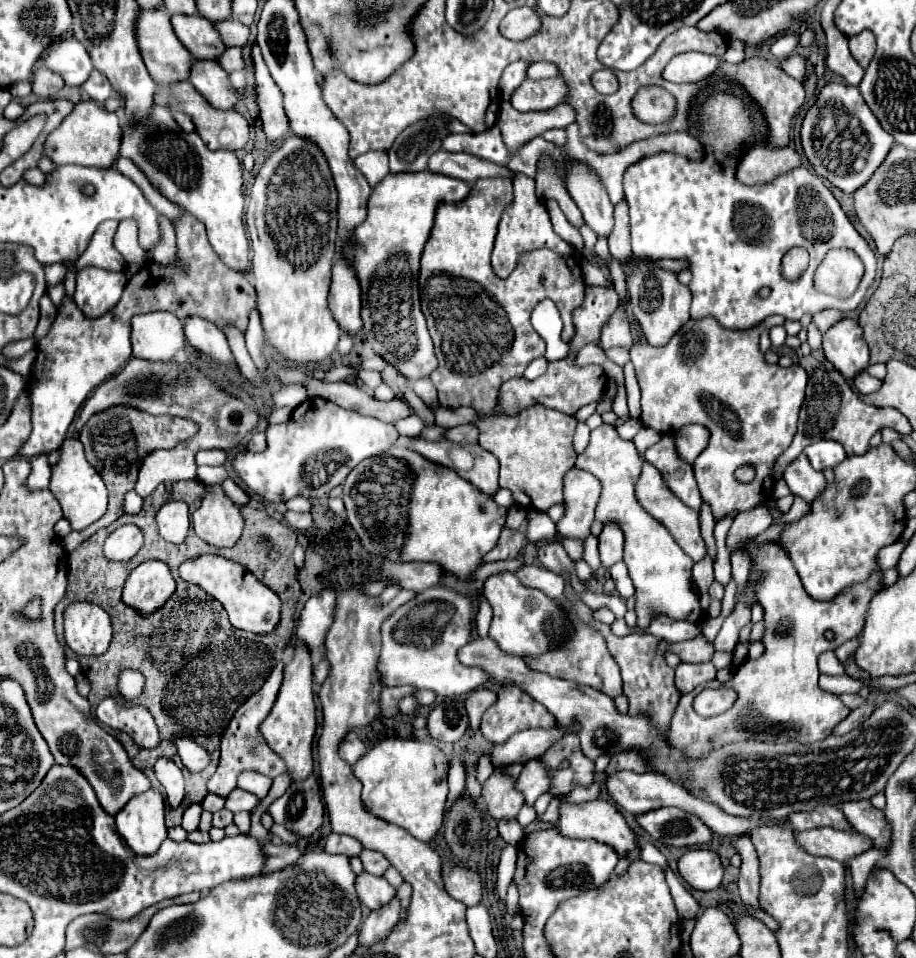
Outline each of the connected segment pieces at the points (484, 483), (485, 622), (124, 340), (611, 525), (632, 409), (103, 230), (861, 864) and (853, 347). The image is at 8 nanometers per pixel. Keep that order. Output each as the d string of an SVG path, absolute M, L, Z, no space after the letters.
M476 442L468 444L466 450L472 454L472 468L458 470L458 474L488 496L494 496L494 492L498 490L498 460L490 452L482 450Z
M482 598L482 606L478 608L478 614L476 614L478 636L488 636L490 622L492 622L492 610L490 610L490 604L486 602L486 598Z
M182 214L174 228L178 236L178 258L182 264L186 264L186 272L180 272L176 268L160 268L160 272L164 272L164 278L156 278L156 270L150 268L146 268L142 276L138 272L128 282L120 302L100 318L88 318L78 308L74 298L64 296L54 324L50 326L48 334L38 342L36 370L28 378L32 434L20 446L20 456L32 458L40 454L50 454L62 446L68 426L72 424L76 410L82 406L88 394L100 382L118 374L118 370L122 370L122 366L126 366L126 362L130 360L132 316L166 310L176 314L178 318L184 318L186 314L198 314L200 318L210 318L220 328L232 324L240 330L246 330L248 310L256 306L256 292L246 274L234 272L220 262L218 254L212 250L206 238L204 226L196 218L190 218L190 214Z
M604 522L598 540L600 540L602 566L610 568L614 562L620 562L620 560L622 560L624 532L622 532L622 528L618 526L618 522Z
M628 362L624 366L623 372L624 372L629 415L632 418L639 418L641 414L641 408L640 408L641 393L638 381L635 377L635 370L633 364L631 362Z
M104 220L96 228L88 248L82 252L82 256L76 262L78 270L82 270L86 266L96 266L96 268L112 270L112 272L124 270L126 262L124 262L122 254L118 254L118 250L112 244L112 238L116 234L116 226L118 226L116 220Z
M873 847L848 861L847 865L851 872L856 897L864 891L870 868L885 855L886 850Z
M842 318L824 334L824 354L846 378L854 378L868 366L868 346L856 320Z

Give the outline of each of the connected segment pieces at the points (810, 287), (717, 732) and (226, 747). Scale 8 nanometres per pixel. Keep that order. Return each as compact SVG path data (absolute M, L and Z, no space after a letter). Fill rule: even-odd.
M716 92L716 94L706 96L704 102L700 102L696 114L698 114L698 140L700 140L700 144L704 146L704 158L702 158L702 160L690 160L690 158L686 158L686 156L672 154L672 152L658 152L658 154L652 154L650 158L642 158L642 160L634 162L634 164L628 166L628 170L624 172L624 196L626 196L628 206L630 206L632 252L634 252L636 256L640 256L640 258L652 256L652 258L682 258L682 260L688 260L688 262L690 262L690 272L692 272L692 282L690 282L690 286L688 286L690 292L692 292L692 310L690 310L692 318L712 316L712 318L718 318L718 322L722 322L722 326L730 326L732 330L744 330L746 326L756 326L758 322L762 322L762 320L764 320L766 316L770 316L770 314L782 314L786 320L800 320L802 314L816 314L816 312L820 312L820 310L824 310L824 308L838 308L838 310L842 310L842 312L856 310L858 304L866 298L870 286L874 284L874 278L876 278L876 256L874 256L872 248L868 246L868 242L866 242L866 240L856 232L856 228L850 224L848 216L846 216L844 210L840 208L840 204L838 204L838 200L834 198L834 194L824 186L822 178L820 178L818 174L814 174L812 170L808 170L806 164L800 164L798 168L792 168L790 172L776 176L776 178L774 178L772 182L768 182L768 184L754 184L754 186L742 184L742 182L736 178L740 154L742 154L746 148L750 148L750 146L754 146L754 144L766 140L766 126L764 126L766 120L764 120L760 108L758 108L754 102L744 100L744 98L740 98L740 96ZM794 246L802 246L802 248L808 250L808 254L810 254L810 266L808 266L808 270L806 270L798 280L786 280L786 278L782 276L782 256L784 256L790 248L794 248ZM832 248L850 248L850 250L854 250L854 252L860 256L860 260L864 262L864 268L866 268L864 278L862 278L858 290L854 292L854 296L850 296L850 298L822 296L822 292L818 292L818 290L814 288L814 272L816 272L816 268L820 266L820 262L824 260L826 252L832 250ZM762 286L768 286L768 288L772 290L768 298L758 298L758 290L760 290Z
M766 542L752 546L752 564L758 566L758 570L766 570L766 578L758 584L758 602L764 608L766 620L766 652L758 660L746 660L729 682L712 680L698 686L698 690L729 687L738 692L738 700L728 712L708 720L710 730L702 730L706 724L698 714L672 718L668 734L670 746L680 748L692 760L742 738L766 738L766 742L796 740L800 744L824 740L850 712L838 696L818 688L820 672L816 660L822 652L836 650L840 644L860 634L866 606L880 590L880 572L872 574L860 586L852 586L852 590L846 590L846 594L834 602L818 602L802 590L794 566L790 566L790 560L782 554L778 544ZM826 630L834 632L832 640L824 636Z
M276 664L276 668L272 670L272 674L268 676L268 680L264 682L264 686L252 694L234 714L234 718L230 720L228 728L224 730L222 734L222 744L220 744L220 764L218 764L218 770L216 774L210 778L208 782L208 790L212 794L218 794L222 798L226 798L234 788L236 788L236 778L238 774L242 774L244 770L256 770L268 778L276 778L280 774L286 772L286 764L284 760L270 750L270 746L266 744L266 740L262 738L260 734L260 724L264 722L264 718L268 716L268 712L272 710L274 706L274 700L278 696L278 690L280 690L280 684L282 684L282 664Z

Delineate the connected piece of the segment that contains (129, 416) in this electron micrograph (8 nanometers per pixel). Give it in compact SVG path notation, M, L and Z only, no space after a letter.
M114 406L90 418L90 422L80 432L80 442L84 446L86 460L98 470L98 474L102 476L108 488L108 510L98 522L90 524L86 530L80 530L80 532L72 530L68 536L64 536L62 542L64 542L66 552L74 552L96 530L110 526L114 520L118 520L124 514L124 506L122 506L124 496L126 492L134 488L138 470L146 454L160 450L160 448L174 448L176 444L192 438L196 432L198 432L198 424L192 420L178 418L178 416L150 416L150 414L144 414L128 406Z

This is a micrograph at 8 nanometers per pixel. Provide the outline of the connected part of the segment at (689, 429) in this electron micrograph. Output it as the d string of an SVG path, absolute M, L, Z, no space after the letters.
M690 424L674 434L674 448L682 460L688 458L688 464L694 464L698 454L708 446L708 438L710 432L704 426Z

